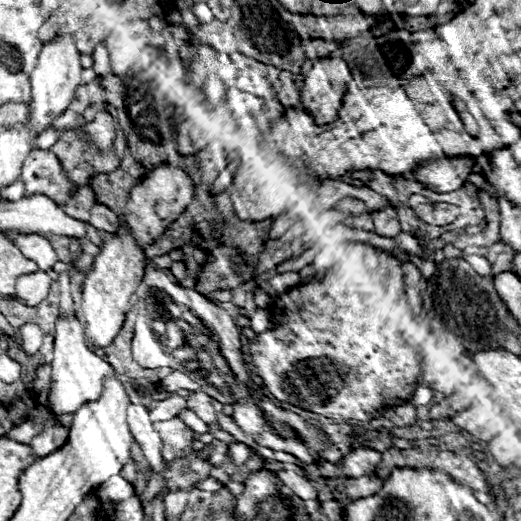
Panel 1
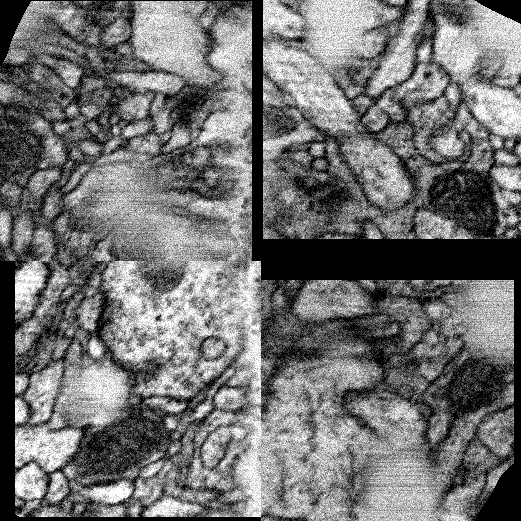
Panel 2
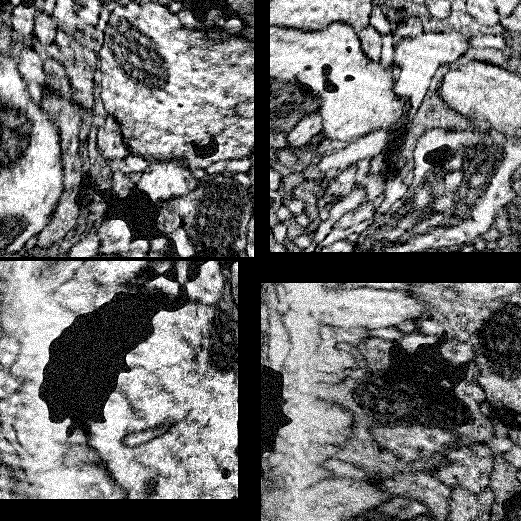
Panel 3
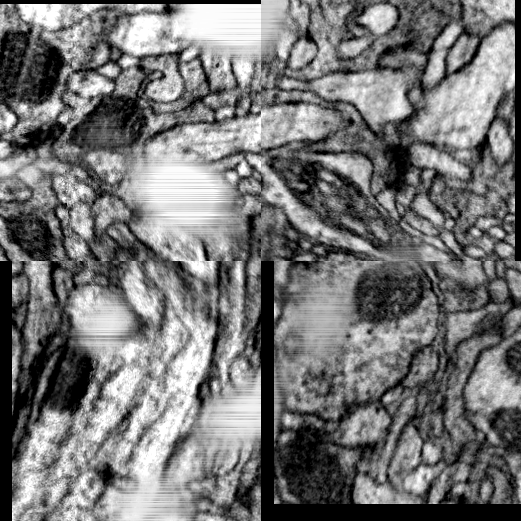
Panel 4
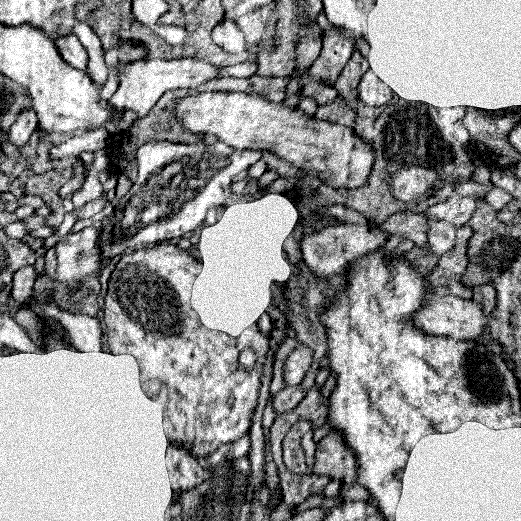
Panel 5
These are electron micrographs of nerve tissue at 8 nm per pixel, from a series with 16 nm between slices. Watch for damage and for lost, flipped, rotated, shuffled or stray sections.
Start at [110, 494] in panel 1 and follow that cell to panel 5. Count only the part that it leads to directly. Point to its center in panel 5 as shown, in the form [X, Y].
[20, 136]

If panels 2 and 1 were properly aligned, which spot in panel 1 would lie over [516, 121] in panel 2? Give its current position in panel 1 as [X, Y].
[61, 60]

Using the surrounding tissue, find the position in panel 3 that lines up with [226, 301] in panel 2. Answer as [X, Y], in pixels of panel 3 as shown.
[232, 73]

